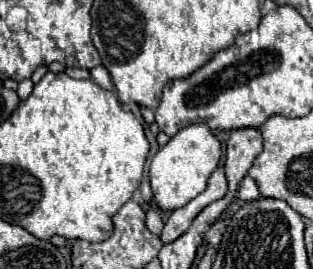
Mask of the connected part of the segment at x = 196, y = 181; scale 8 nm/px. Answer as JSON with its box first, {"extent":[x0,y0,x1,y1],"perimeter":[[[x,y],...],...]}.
{"extent":[150,124,222,210],"perimeter":[[[192,124],[182,128],[170,142],[156,152],[150,162],[150,182],[154,200],[162,210],[176,210],[186,206],[192,198],[196,198],[204,188],[206,180],[218,166],[222,156],[222,146],[216,134],[208,128],[208,124]]]}

